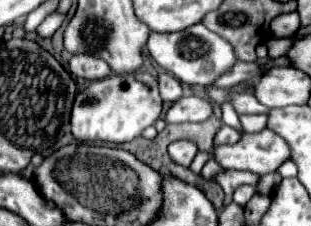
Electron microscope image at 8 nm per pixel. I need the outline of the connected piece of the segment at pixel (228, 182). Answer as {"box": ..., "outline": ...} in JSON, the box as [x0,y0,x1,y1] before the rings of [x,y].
{"box":[215,170,261,208],"outline":[[[225,170],[225,172],[221,172],[221,174],[215,178],[215,182],[219,182],[221,188],[225,190],[223,208],[232,202],[233,190],[235,190],[237,186],[249,184],[249,186],[257,188],[259,180],[261,180],[261,176],[251,174],[251,172],[237,172],[237,170]]]}

